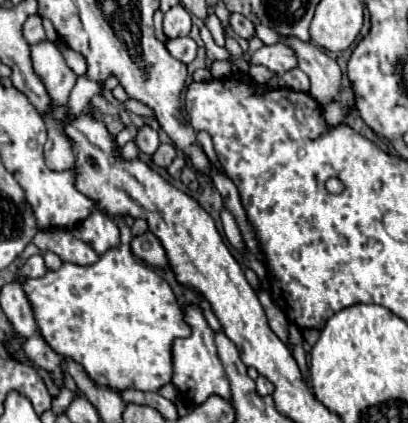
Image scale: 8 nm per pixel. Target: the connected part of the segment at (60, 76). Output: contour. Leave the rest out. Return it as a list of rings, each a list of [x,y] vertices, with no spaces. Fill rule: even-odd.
[[[51,41],[31,45],[31,61],[37,77],[43,81],[53,107],[67,103],[77,75],[67,67],[63,55]]]

